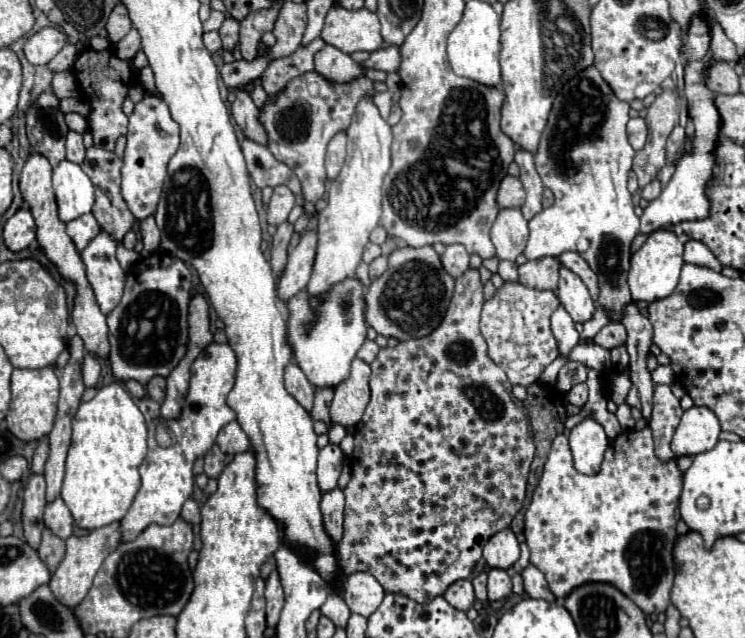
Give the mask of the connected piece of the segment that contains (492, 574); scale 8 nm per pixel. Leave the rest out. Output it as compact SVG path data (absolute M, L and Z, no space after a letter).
M489 569L489 601L503 599L511 593L511 577L505 569Z

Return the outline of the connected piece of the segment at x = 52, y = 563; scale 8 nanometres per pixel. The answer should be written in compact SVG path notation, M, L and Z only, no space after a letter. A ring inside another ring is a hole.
M45 529L41 545L39 545L39 557L49 565L51 571L55 571L61 559L65 557L65 541L55 537L51 529Z

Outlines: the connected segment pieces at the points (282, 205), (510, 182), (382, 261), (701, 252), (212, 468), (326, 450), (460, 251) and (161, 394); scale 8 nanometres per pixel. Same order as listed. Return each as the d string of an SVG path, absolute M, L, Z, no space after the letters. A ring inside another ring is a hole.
M285 185L275 187L267 207L267 221L271 225L281 225L283 221L287 221L287 215L293 207L295 207L295 195L291 193L291 189L287 189Z
M507 175L503 181L501 181L501 187L499 187L499 197L497 197L497 203L501 209L505 207L521 207L525 201L525 193L523 193L523 185L517 177L513 175Z
M385 255L377 257L375 261L371 261L371 265L369 265L369 277L371 277L371 281L377 279L379 275L383 275L385 269L387 269L387 257Z
M689 239L684 246L683 259L685 263L693 263L693 265L703 265L703 267L709 267L713 271L721 271L721 263L717 261L717 257L709 251L707 245L703 245L701 241L695 241L695 239Z
M213 445L213 447L207 451L207 455L205 455L205 475L217 479L219 473L223 471L223 467L225 467L223 459L225 459L223 451L221 451L217 445Z
M327 445L319 451L319 467L317 467L317 483L321 493L327 493L337 487L337 479L343 467L343 453L337 445Z
M447 245L445 253L441 255L441 263L445 271L457 279L469 269L469 253L463 245Z
M153 377L149 383L147 383L147 395L157 401L157 403L163 403L165 399L165 379L163 377Z

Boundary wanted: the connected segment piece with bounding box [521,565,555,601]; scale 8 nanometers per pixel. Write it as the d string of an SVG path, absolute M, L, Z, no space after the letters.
M529 565L521 575L523 575L523 581L525 581L525 593L529 597L545 599L545 601L553 601L555 599L555 595L547 587L545 575L535 565Z

